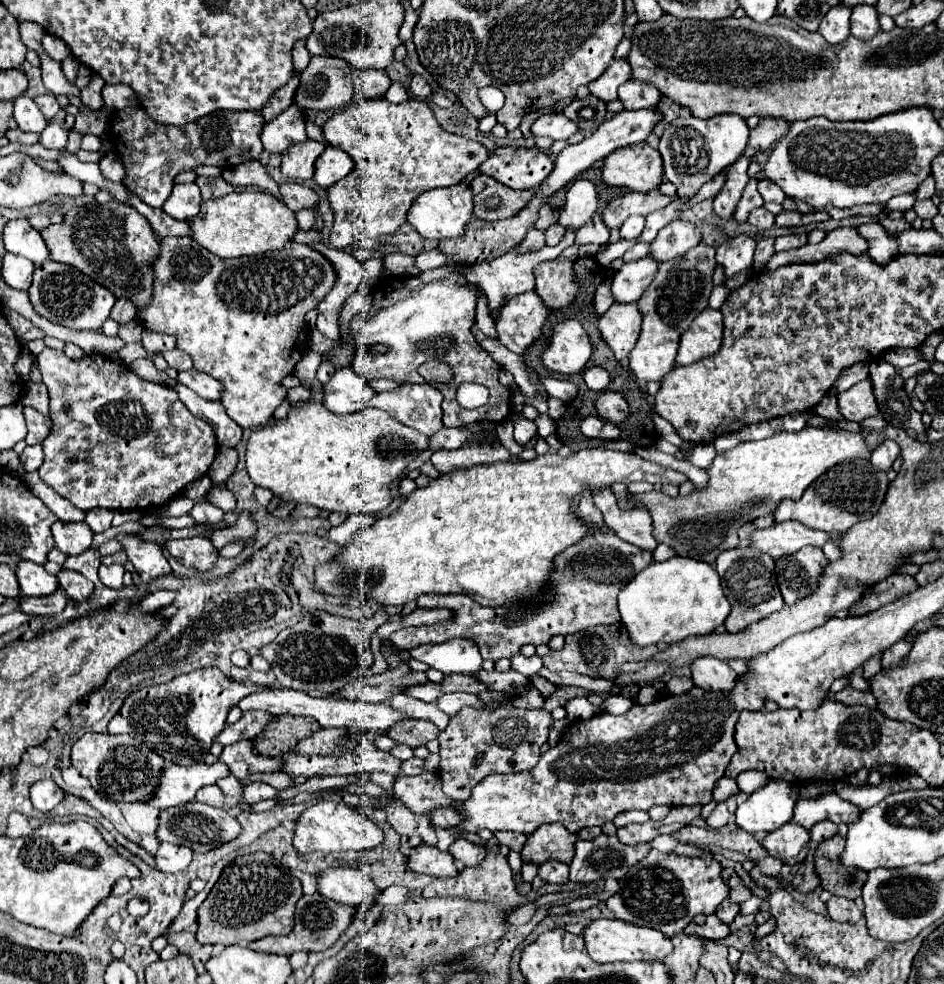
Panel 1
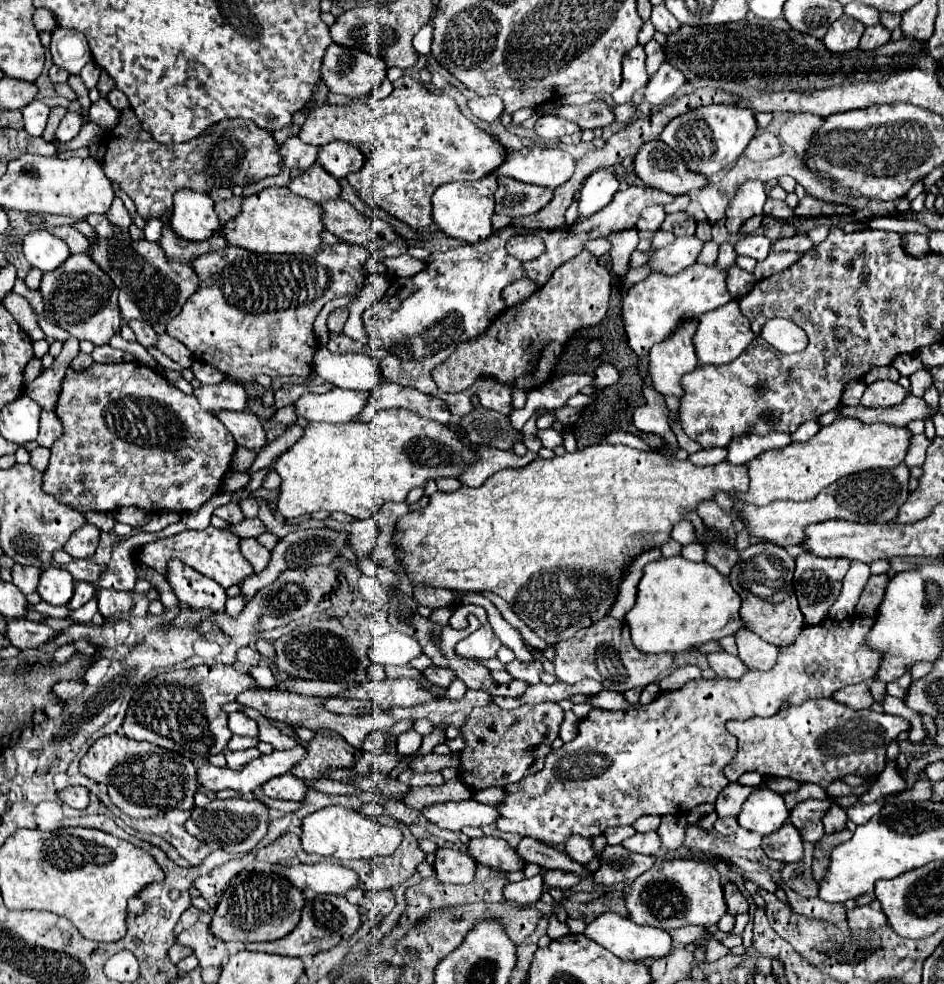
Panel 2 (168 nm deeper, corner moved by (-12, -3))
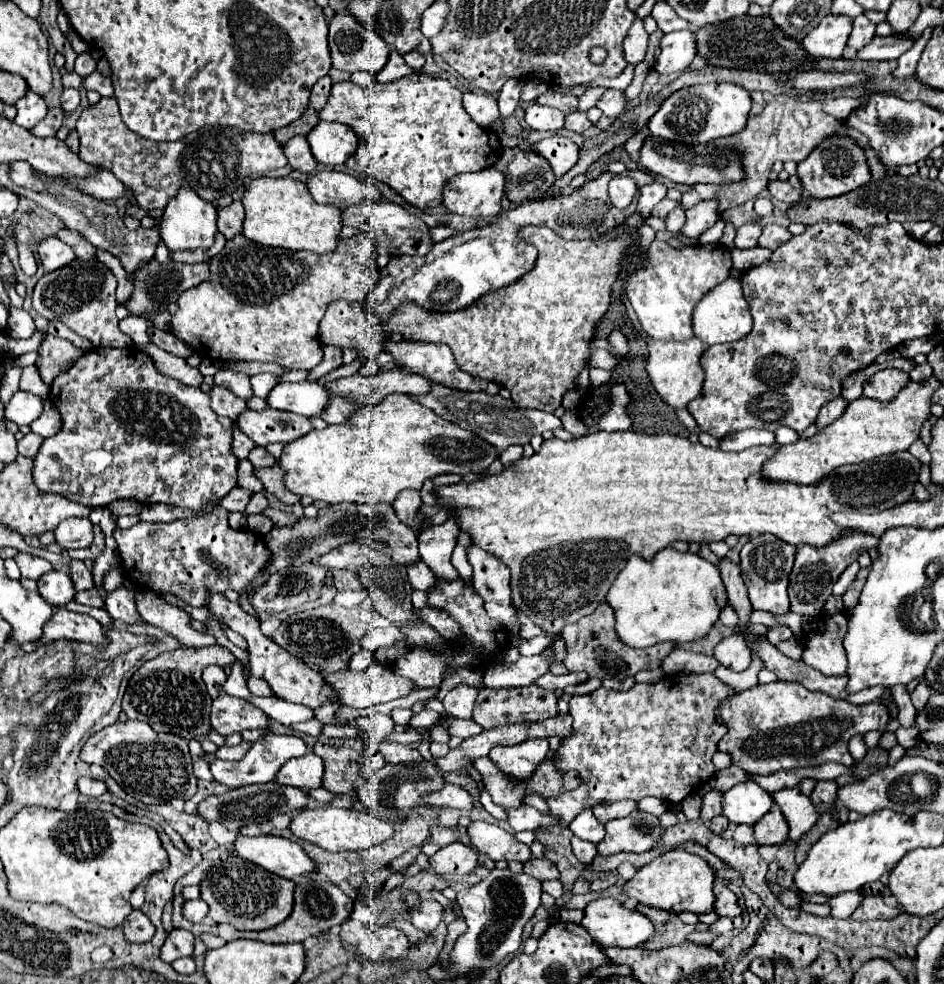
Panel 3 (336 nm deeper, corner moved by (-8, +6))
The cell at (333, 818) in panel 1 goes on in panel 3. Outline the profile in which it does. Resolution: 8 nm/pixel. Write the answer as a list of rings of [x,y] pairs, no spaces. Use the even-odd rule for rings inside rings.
[[[331,804],[321,808],[307,808],[301,810],[289,824],[289,830],[301,838],[307,840],[323,850],[329,852],[341,852],[341,850],[365,850],[375,844],[385,842],[393,836],[393,826],[385,820],[375,818],[371,812],[365,810],[347,810],[347,808],[335,808]]]

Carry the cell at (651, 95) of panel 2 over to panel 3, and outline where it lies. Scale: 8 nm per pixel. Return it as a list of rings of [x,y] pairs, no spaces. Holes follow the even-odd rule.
[[[693,30],[669,32],[661,40],[661,54],[657,58],[655,70],[659,74],[673,74],[689,68],[697,56],[697,42]]]

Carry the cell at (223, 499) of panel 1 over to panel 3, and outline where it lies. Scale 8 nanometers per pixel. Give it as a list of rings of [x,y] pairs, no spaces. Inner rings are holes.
[[[257,492],[257,494],[253,494],[251,502],[247,504],[247,508],[245,508],[245,514],[247,514],[247,516],[251,516],[251,514],[261,514],[261,512],[263,512],[267,506],[269,506],[267,498],[265,498],[261,492]]]

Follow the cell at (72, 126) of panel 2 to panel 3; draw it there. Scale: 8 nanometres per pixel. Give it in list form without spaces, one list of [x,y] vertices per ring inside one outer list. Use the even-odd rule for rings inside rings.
[[[65,88],[63,90],[63,96],[61,96],[61,108],[65,112],[71,112],[79,106],[79,90],[75,88]]]

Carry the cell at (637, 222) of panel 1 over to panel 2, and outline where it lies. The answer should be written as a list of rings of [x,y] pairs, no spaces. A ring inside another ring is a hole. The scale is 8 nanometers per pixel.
[[[645,207],[643,211],[641,211],[641,217],[639,217],[639,221],[637,221],[637,229],[639,231],[649,231],[649,233],[655,233],[659,227],[661,227],[661,223],[663,223],[663,219],[665,219],[665,211],[663,211],[663,207]]]

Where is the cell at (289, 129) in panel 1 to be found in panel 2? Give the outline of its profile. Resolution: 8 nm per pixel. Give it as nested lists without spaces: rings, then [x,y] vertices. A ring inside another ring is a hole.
[[[289,137],[283,145],[279,145],[279,155],[283,165],[289,169],[307,169],[317,161],[317,145],[307,145],[299,137]]]

